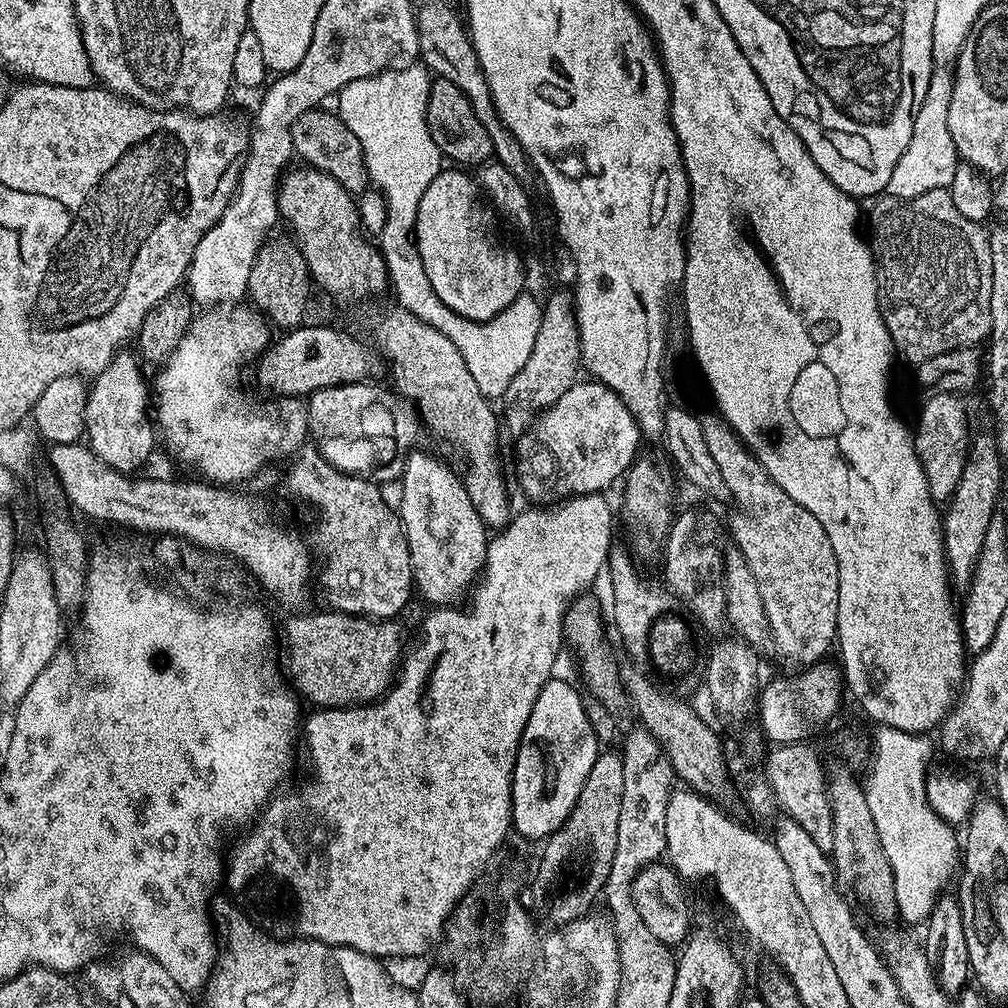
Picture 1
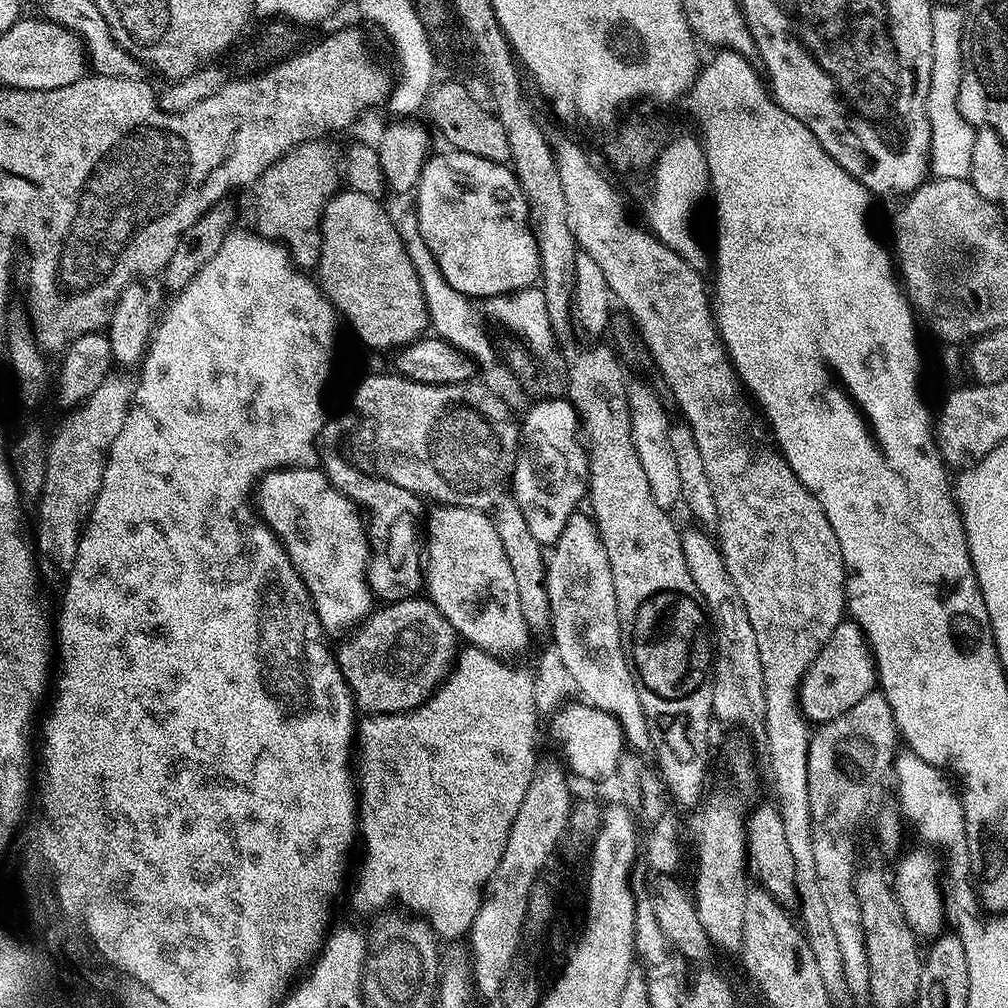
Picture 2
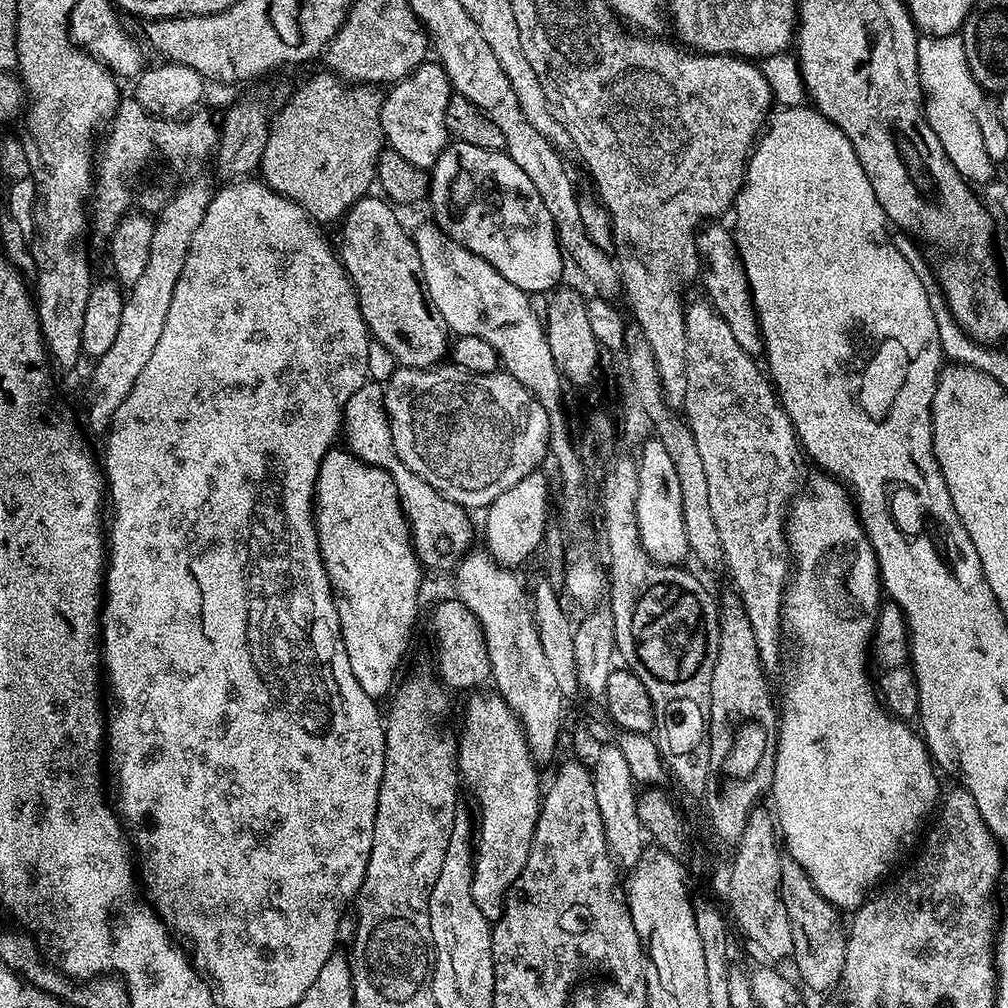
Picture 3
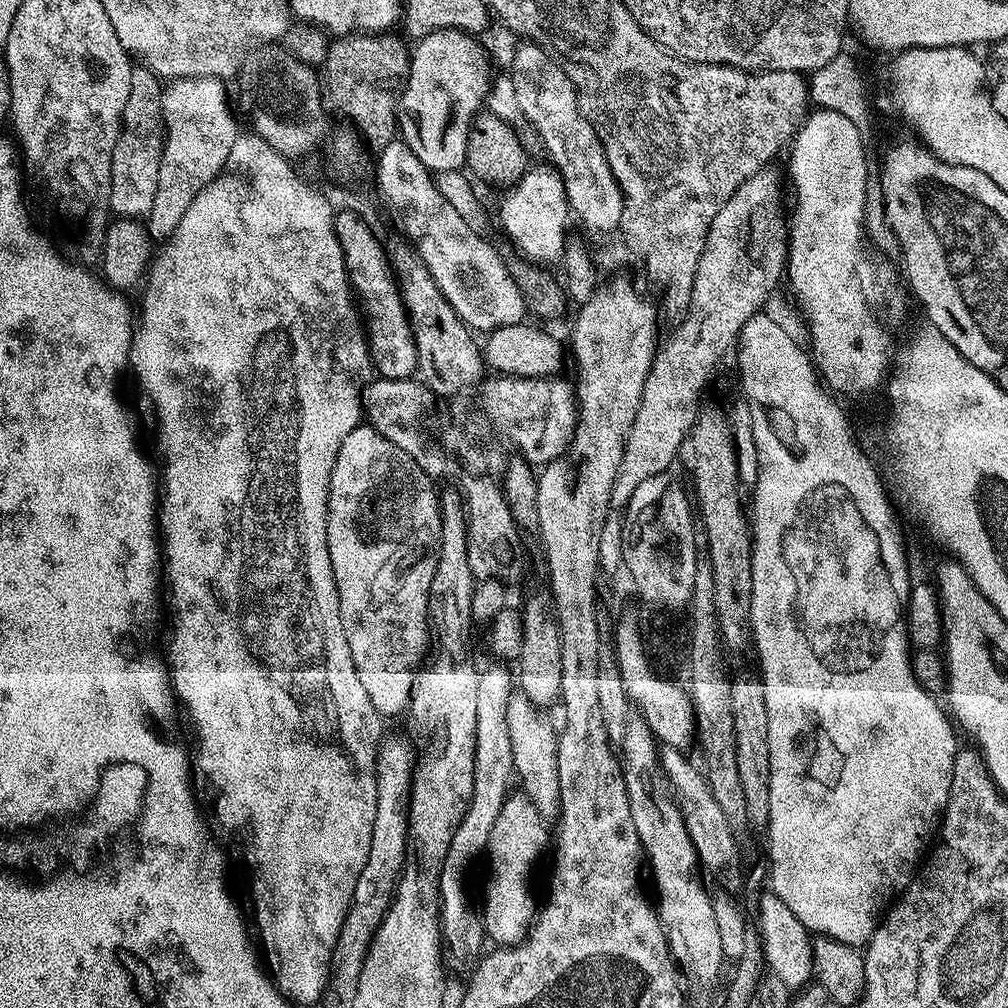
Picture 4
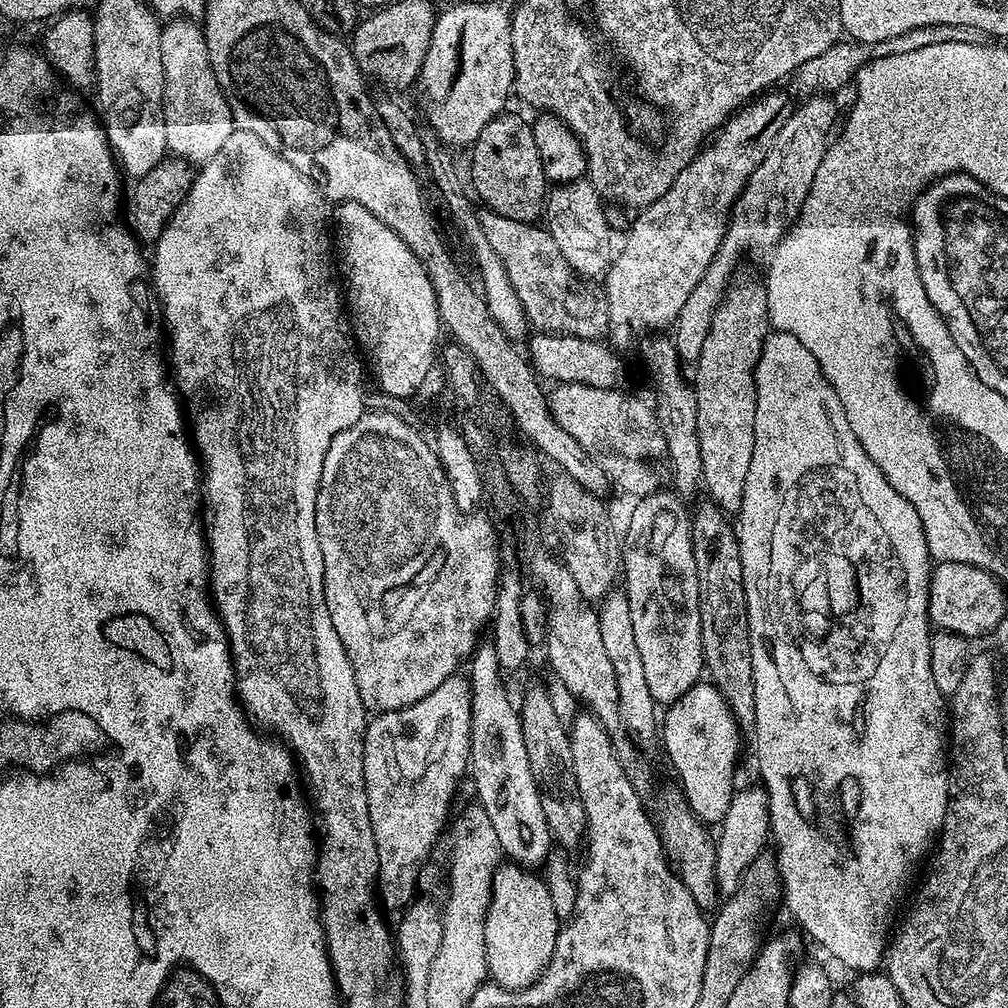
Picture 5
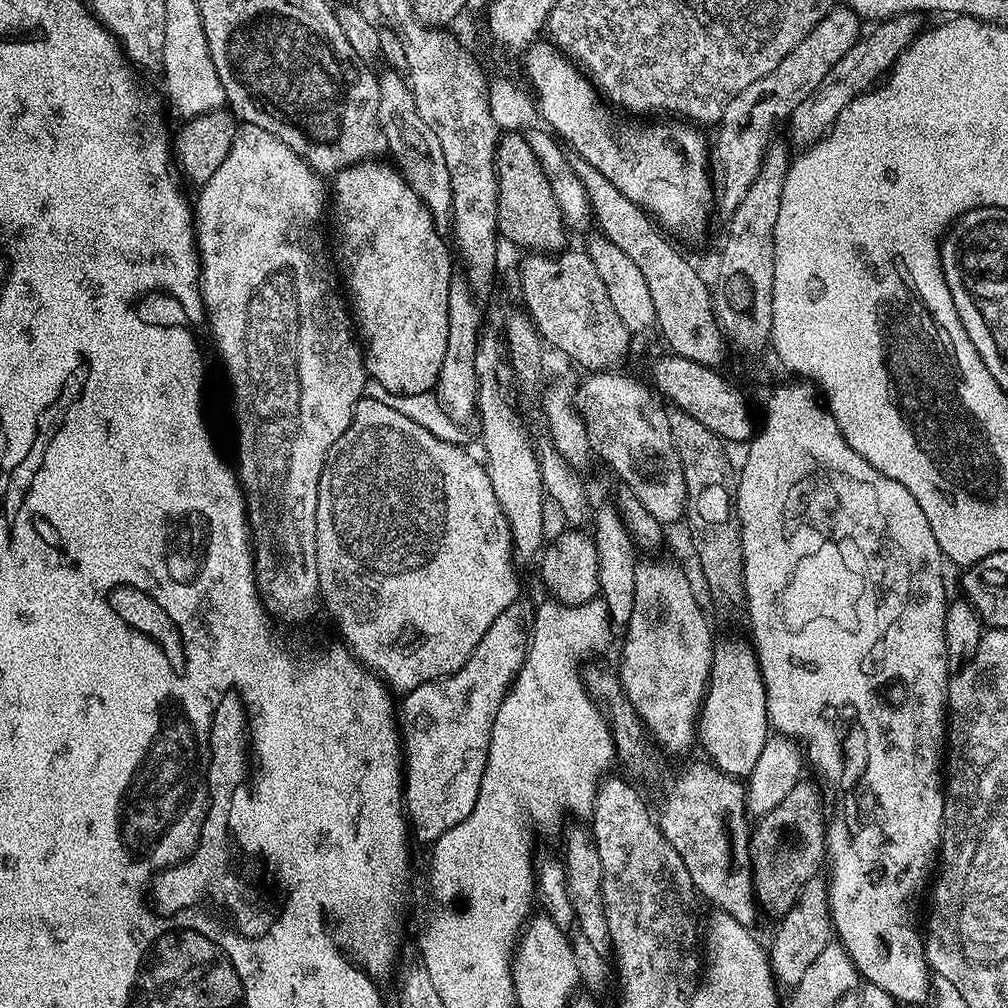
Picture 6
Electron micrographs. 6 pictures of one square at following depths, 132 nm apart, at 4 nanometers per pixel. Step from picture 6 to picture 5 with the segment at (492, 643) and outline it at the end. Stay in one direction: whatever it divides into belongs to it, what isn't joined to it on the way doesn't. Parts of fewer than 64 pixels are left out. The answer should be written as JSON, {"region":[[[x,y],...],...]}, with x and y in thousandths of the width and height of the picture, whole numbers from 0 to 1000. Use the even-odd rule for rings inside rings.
{"region":[[[463,670],[442,673],[442,677],[438,677],[435,685],[427,685],[423,692],[402,702],[374,705],[366,713],[361,726],[361,778],[365,781],[365,807],[371,835],[375,835],[375,889],[382,902],[400,903],[410,896],[417,864],[424,859],[440,816],[445,816],[444,805],[448,802],[452,781],[459,770],[461,773],[467,752],[468,681]]]}

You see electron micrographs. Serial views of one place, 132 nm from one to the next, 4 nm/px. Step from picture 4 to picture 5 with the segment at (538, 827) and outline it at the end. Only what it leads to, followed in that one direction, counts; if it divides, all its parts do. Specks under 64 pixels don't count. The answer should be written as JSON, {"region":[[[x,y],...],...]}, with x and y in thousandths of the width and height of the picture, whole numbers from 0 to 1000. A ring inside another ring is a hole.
{"region":[[[520,859],[510,861],[497,860],[488,876],[488,893],[481,911],[482,946],[487,969],[500,980],[525,980],[540,964],[540,959],[552,941],[552,933],[556,930],[558,915],[551,907],[549,892],[544,876],[539,868],[531,869],[531,864]]]}

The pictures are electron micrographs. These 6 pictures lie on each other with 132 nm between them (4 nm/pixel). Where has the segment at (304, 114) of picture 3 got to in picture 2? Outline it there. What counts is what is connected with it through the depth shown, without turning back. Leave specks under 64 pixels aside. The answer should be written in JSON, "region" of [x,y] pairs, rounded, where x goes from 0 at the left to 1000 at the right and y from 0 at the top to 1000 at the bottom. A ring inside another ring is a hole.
{"region":[[[321,137],[306,139],[289,147],[263,169],[252,184],[254,189],[253,229],[265,238],[273,238],[286,247],[286,254],[295,266],[310,268],[317,261],[319,232],[317,217],[321,206],[339,183],[339,163]]]}

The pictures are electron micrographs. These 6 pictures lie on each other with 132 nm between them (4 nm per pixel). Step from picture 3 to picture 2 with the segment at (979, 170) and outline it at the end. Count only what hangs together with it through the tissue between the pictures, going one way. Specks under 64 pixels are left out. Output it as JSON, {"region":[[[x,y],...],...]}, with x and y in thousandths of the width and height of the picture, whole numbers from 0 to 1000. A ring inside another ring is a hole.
{"region":[[[930,3],[923,18],[927,37],[927,66],[923,68],[921,90],[921,120],[925,130],[925,158],[923,171],[929,177],[954,177],[962,173],[962,156],[966,149],[968,128],[950,109],[950,89],[954,81],[954,34],[956,33],[955,7]]]}

